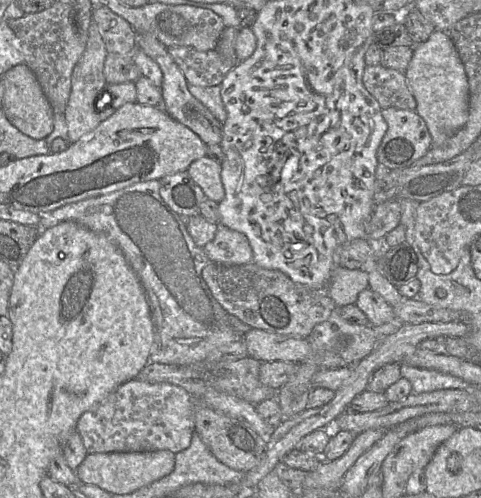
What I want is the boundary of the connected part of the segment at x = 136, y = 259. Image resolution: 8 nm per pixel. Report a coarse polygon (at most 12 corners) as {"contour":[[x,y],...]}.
{"contour":[[160,181],[40,215],[122,251],[150,307],[150,362],[244,340]]}

